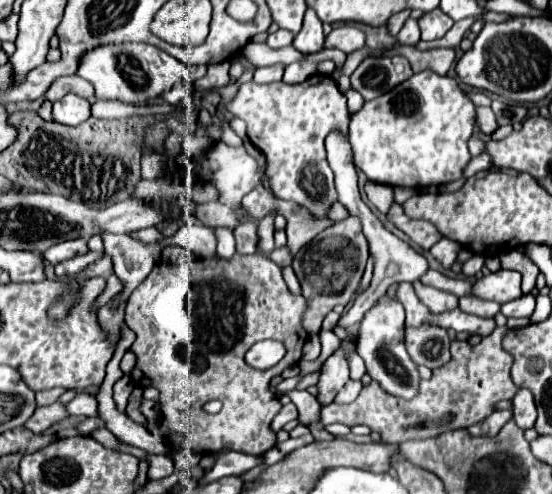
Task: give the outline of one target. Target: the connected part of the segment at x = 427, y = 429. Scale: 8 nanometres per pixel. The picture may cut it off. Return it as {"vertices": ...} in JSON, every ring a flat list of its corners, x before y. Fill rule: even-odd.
{"vertices":[[495,328,495,332,487,338,483,338,477,346,469,346,467,342,457,342,457,340,451,342,451,360,447,364,443,364,443,368,435,368,433,376,429,380,419,382,419,396,415,396,415,400,399,400,397,396,391,396,389,392,385,392,379,384,375,384,375,380,371,380,369,384,363,386,359,398,353,404,335,404,333,402,333,404,325,406,321,410,321,420,323,420,323,424,333,424,333,422,341,422,347,426,365,424,373,432,379,432,381,440,389,442,389,444,401,444,407,440,425,440,431,436,439,436,443,432,479,424,487,416,491,416,497,402,511,400,517,392,517,386,511,380,513,358,511,358,511,354,503,352,503,346,501,346,501,338,505,336,505,332,507,332,507,328]]}

